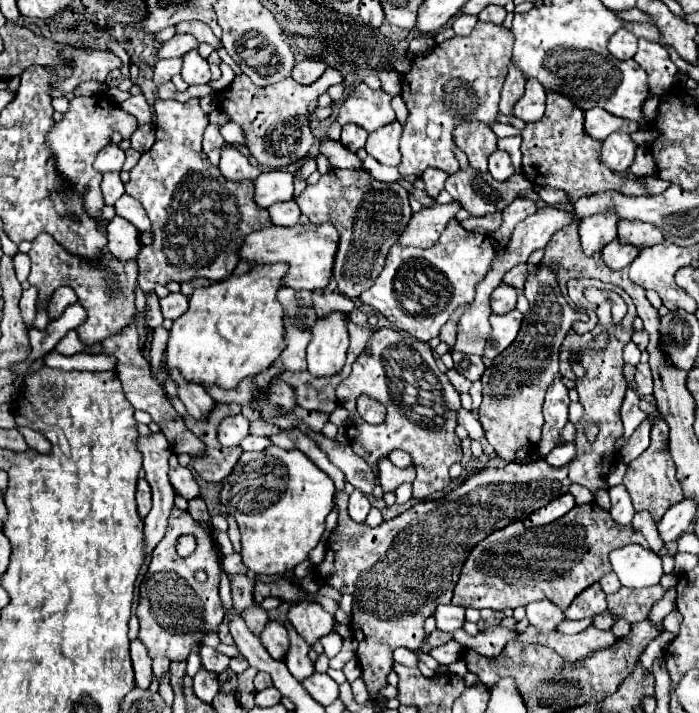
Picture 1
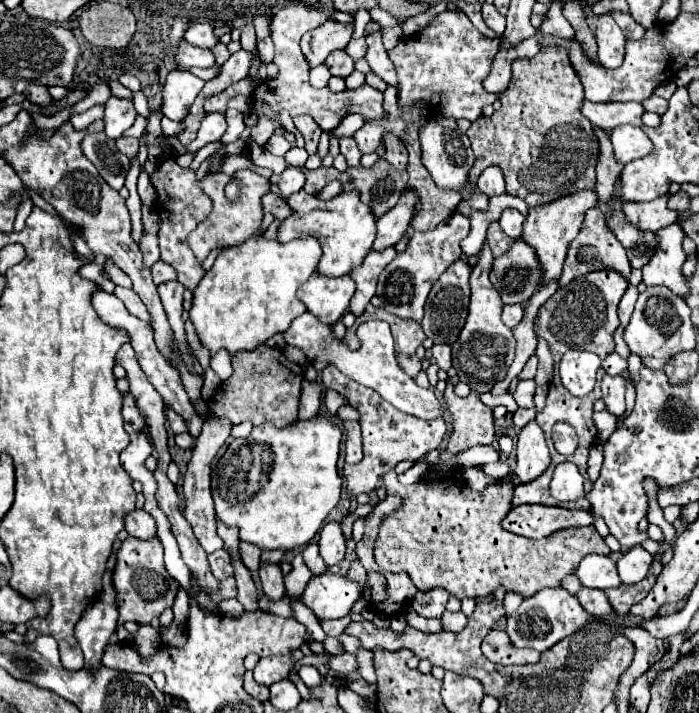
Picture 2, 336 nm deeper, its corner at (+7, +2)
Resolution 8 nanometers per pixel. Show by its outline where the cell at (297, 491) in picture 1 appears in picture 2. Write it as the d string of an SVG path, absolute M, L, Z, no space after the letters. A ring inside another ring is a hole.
M315 416L311 420L295 420L285 428L261 424L253 427L248 438L235 438L211 474L217 518L221 518L227 526L239 528L241 540L251 542L261 550L293 550L305 546L319 532L323 520L339 502L341 478L337 474L337 458L341 436L341 426L333 418Z

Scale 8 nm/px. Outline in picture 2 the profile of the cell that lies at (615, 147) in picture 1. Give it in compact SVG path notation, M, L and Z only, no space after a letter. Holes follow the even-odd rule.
M637 126L615 128L611 132L611 142L615 150L615 160L621 164L643 158L645 154L649 154L649 150L653 150L653 142L649 142L649 136Z

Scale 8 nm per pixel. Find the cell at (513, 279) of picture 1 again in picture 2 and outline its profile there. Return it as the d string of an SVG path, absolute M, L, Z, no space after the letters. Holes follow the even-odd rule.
M491 222L487 228L487 244L491 246L493 256L503 256L509 250L509 246L513 244L513 240L501 230L499 222Z

